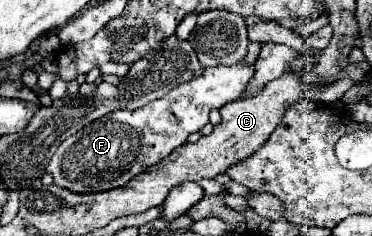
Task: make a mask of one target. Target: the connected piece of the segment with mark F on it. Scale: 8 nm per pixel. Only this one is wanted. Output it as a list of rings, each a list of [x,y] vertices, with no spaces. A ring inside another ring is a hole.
[[[244,63],[232,67],[208,67],[202,77],[182,83],[162,99],[134,111],[114,111],[62,141],[52,155],[46,173],[54,177],[58,187],[72,193],[98,193],[124,187],[132,177],[182,147],[188,135],[200,131],[208,123],[208,113],[212,109],[236,101],[248,85],[248,79],[252,79],[252,71],[254,67]]]

